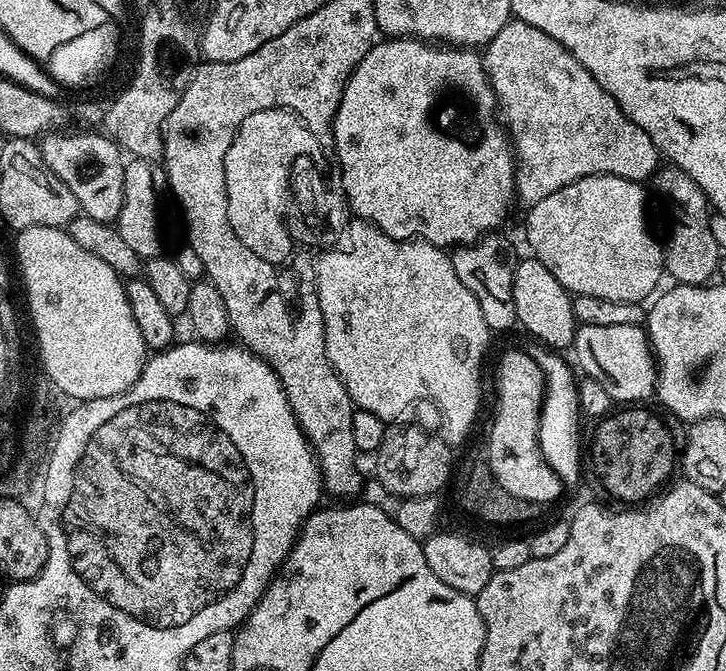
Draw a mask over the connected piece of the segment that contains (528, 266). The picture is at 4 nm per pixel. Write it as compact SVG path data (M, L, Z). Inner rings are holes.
M534 258L527 259L517 259L514 270L512 301L519 327L521 329L524 327L532 335L533 341L539 342L549 349L571 349L578 327L572 309L572 296L562 286L562 282L558 282L558 278L554 278L554 274L550 274L550 270L546 270L546 266L542 266L542 262L538 262Z

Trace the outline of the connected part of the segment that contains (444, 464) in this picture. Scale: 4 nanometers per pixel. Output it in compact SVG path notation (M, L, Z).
M396 428L385 431L382 446L374 453L375 479L386 490L405 496L436 496L452 476L453 449L439 435L431 436L424 428Z

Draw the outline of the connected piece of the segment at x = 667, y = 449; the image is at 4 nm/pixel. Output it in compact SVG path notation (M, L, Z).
M644 406L621 408L624 408L621 412L615 411L597 423L600 425L592 436L592 460L601 484L610 495L625 504L640 506L673 479L674 448L663 422Z

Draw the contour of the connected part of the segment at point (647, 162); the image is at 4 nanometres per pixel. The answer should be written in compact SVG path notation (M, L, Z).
M511 19L506 26L502 26L502 30L498 30L498 34L486 45L482 52L484 69L488 75L488 81L492 84L492 89L496 95L496 106L498 115L507 131L508 139L512 141L512 151L516 161L516 191L515 199L524 203L525 209L534 207L538 202L542 202L542 198L554 194L554 190L562 190L562 186L566 186L575 180L581 180L587 176L621 176L627 180L637 182L648 182L656 175L656 169L661 167L662 157L660 150L650 138L650 134L646 134L646 130L642 130L633 122L633 120L621 110L618 102L614 102L614 98L609 92L592 77L590 70L586 70L586 66L582 66L582 62L578 62L578 58L574 58L574 54L570 54L560 43L554 38L550 38L550 34L546 34L542 30L538 30L534 26L530 26L526 22L518 19Z

